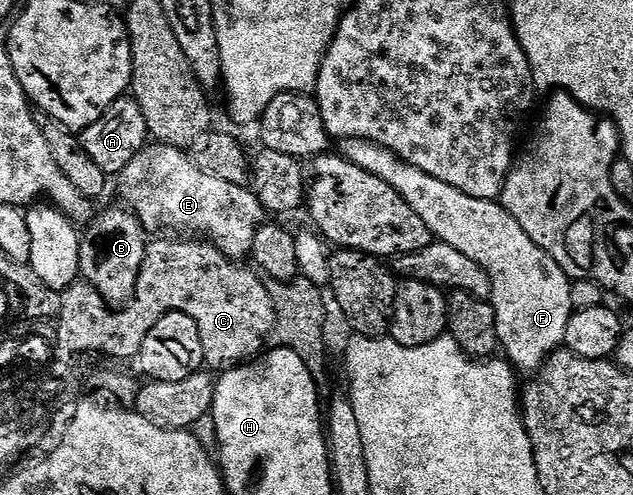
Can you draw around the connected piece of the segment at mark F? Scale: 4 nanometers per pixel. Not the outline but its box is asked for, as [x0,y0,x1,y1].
[340,139,576,372]

